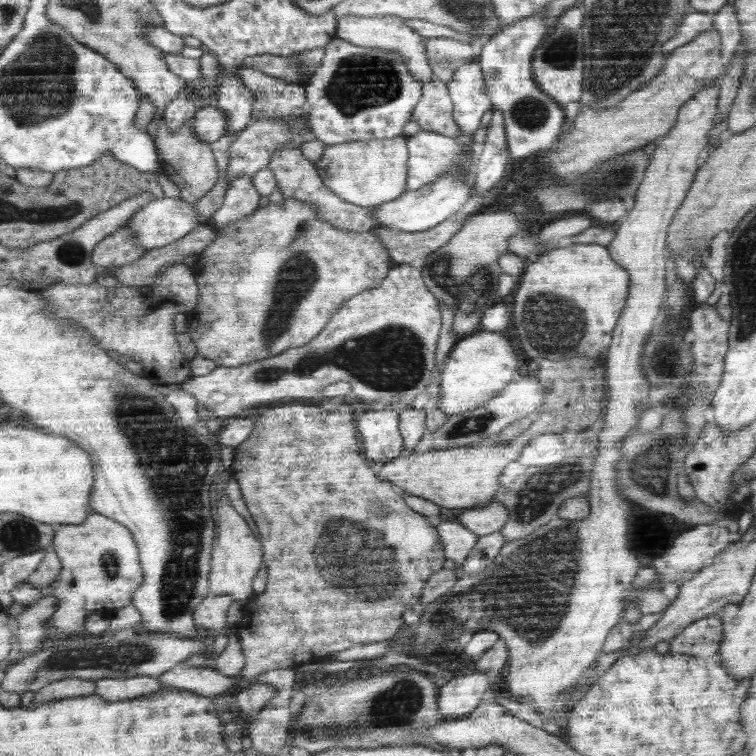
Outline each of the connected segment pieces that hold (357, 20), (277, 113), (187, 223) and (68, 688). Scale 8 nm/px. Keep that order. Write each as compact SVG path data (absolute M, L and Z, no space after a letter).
M349 15L348 17L337 20L336 36L342 40L354 43L356 46L378 47L379 50L388 50L389 52L402 55L408 71L424 86L434 78L433 68L428 65L429 61L426 56L426 37L418 34L406 22L406 19L402 17L394 15L386 15L383 17Z
M240 67L237 76L253 93L252 121L262 121L268 118L298 118L304 114L308 105L308 96L300 85L288 83L284 79L270 77L257 69Z
M180 198L154 199L150 203L142 205L138 212L134 213L134 217L130 217L128 223L124 223L123 228L128 228L130 234L134 234L134 238L137 238L138 246L142 246L147 251L168 246L168 244L172 244L172 242L180 240L185 234L190 233L192 229L198 228L198 224L201 224L197 220L198 214L195 203Z
M65 678L39 690L33 706L39 707L52 701L64 700L65 698L90 696L96 692L98 692L97 681L84 678Z

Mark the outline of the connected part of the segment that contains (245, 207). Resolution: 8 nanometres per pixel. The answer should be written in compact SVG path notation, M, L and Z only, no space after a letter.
M250 175L238 176L228 185L223 204L210 216L208 225L212 228L222 227L230 224L230 221L250 216L260 204L260 197Z

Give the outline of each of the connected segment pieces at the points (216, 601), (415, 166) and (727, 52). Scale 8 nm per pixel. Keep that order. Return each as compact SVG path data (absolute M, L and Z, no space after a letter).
M211 595L194 609L194 618L198 626L217 633L228 626L227 612L232 603L229 595Z
M421 130L408 138L409 176L406 192L419 190L444 175L445 168L459 166L459 171L450 171L454 177L464 175L464 163L472 161L463 143L432 131Z
M732 1L716 12L713 22L714 27L718 29L718 34L720 34L721 55L726 59L728 66L742 38L740 23L738 23L736 18L736 9L734 9Z

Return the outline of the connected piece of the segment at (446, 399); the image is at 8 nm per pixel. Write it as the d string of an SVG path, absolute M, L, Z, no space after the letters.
M477 331L469 338L460 338L448 355L440 374L438 407L450 416L484 406L506 388L514 372L516 354L500 331Z

